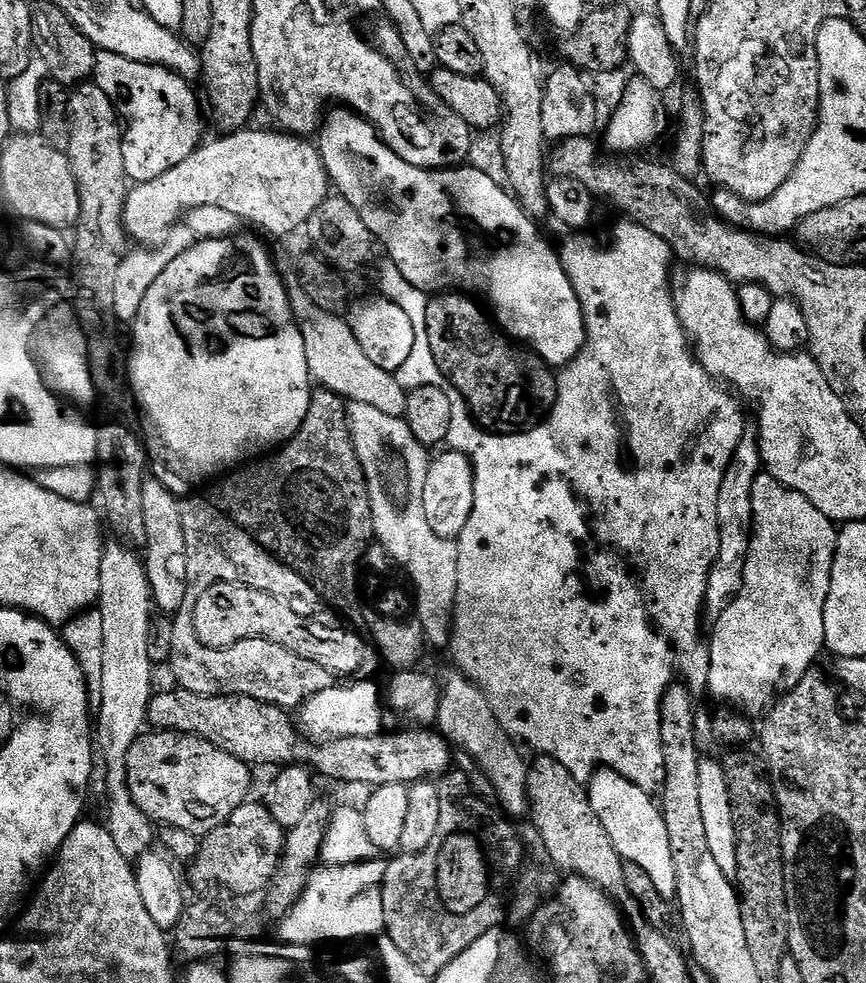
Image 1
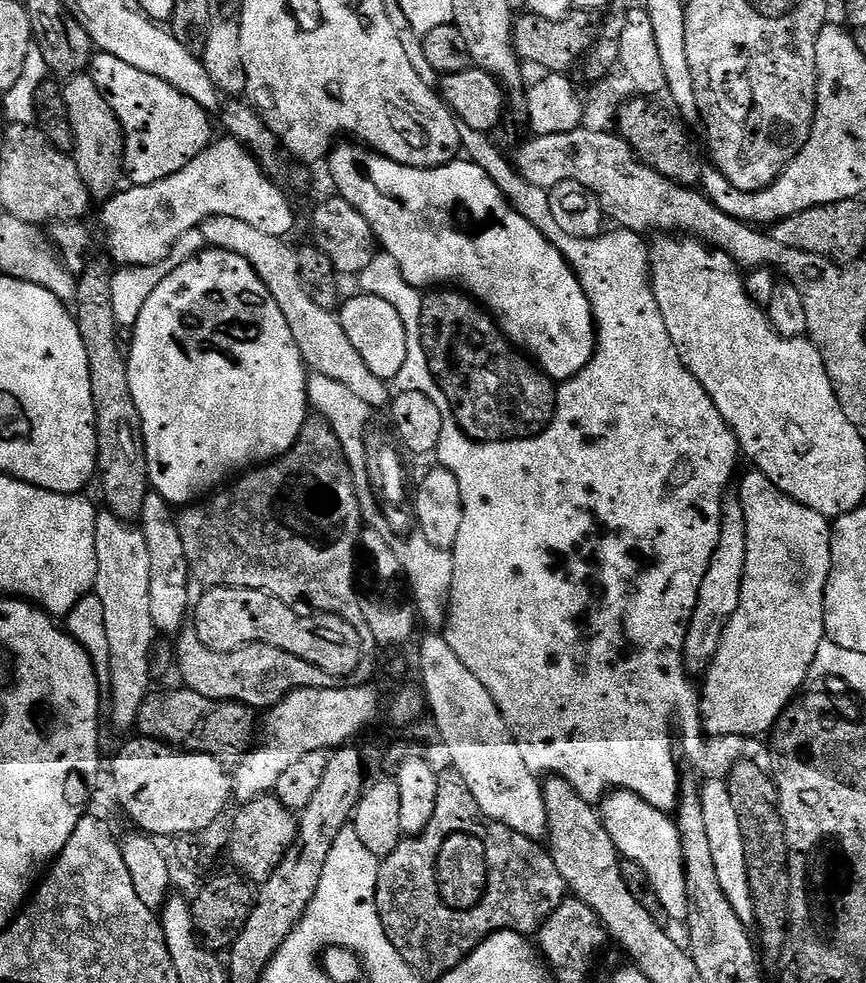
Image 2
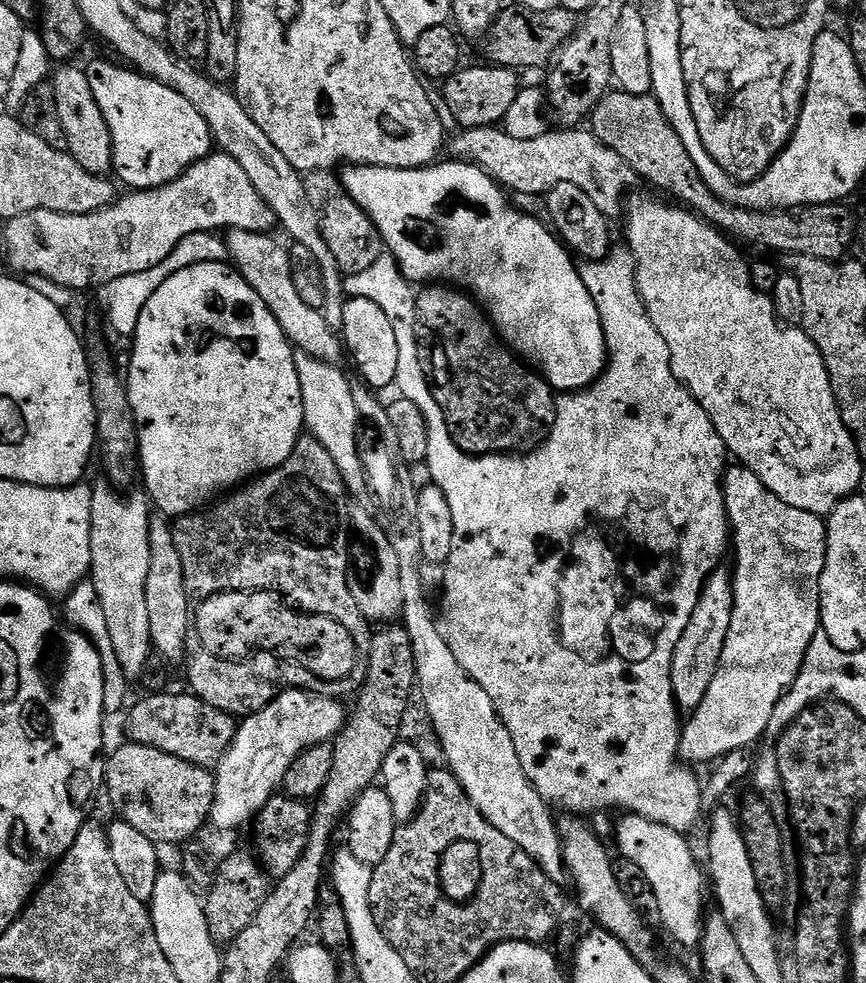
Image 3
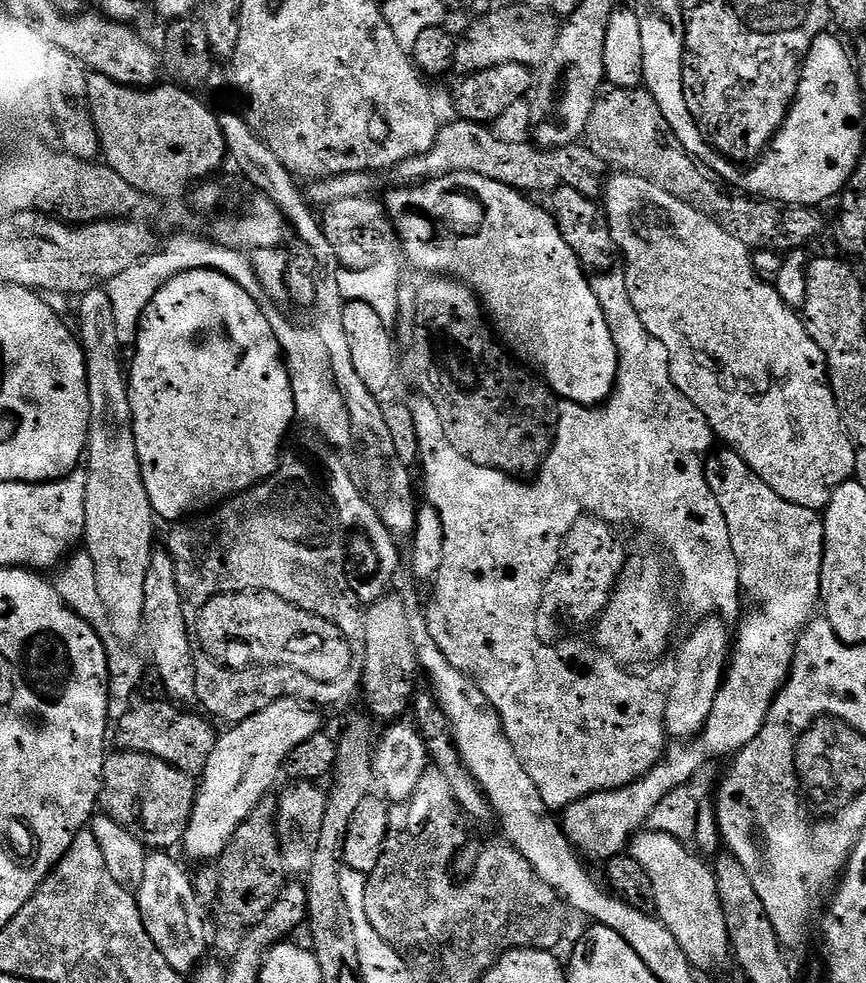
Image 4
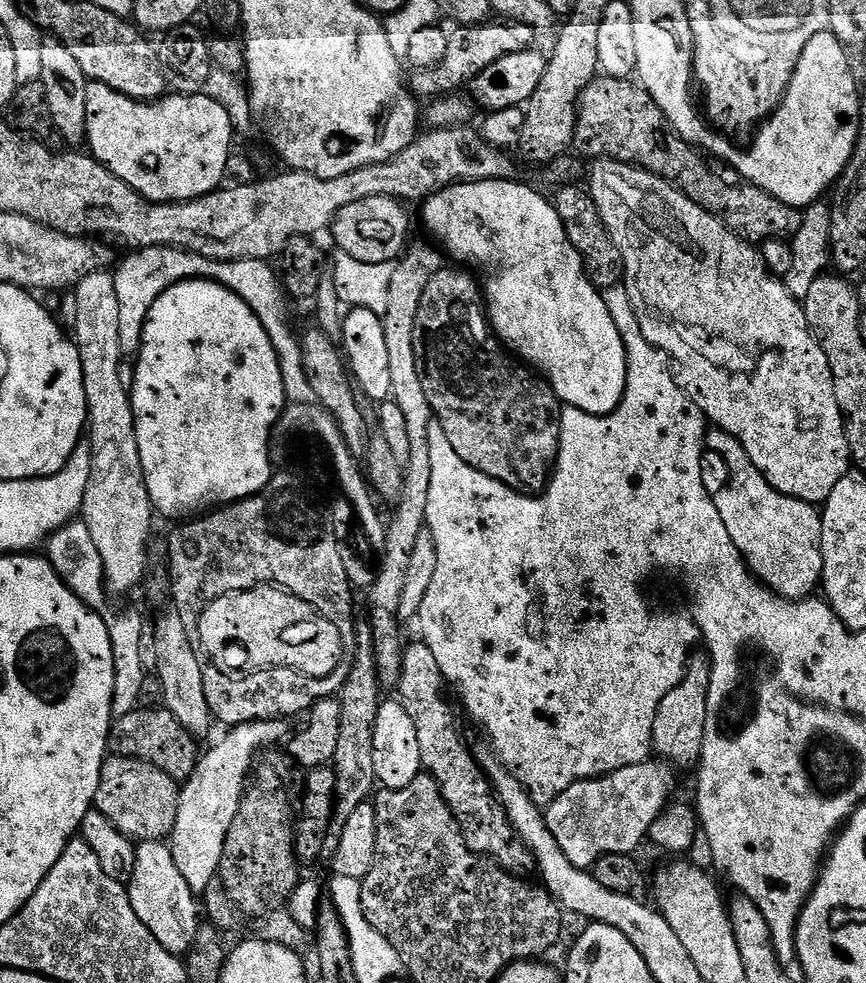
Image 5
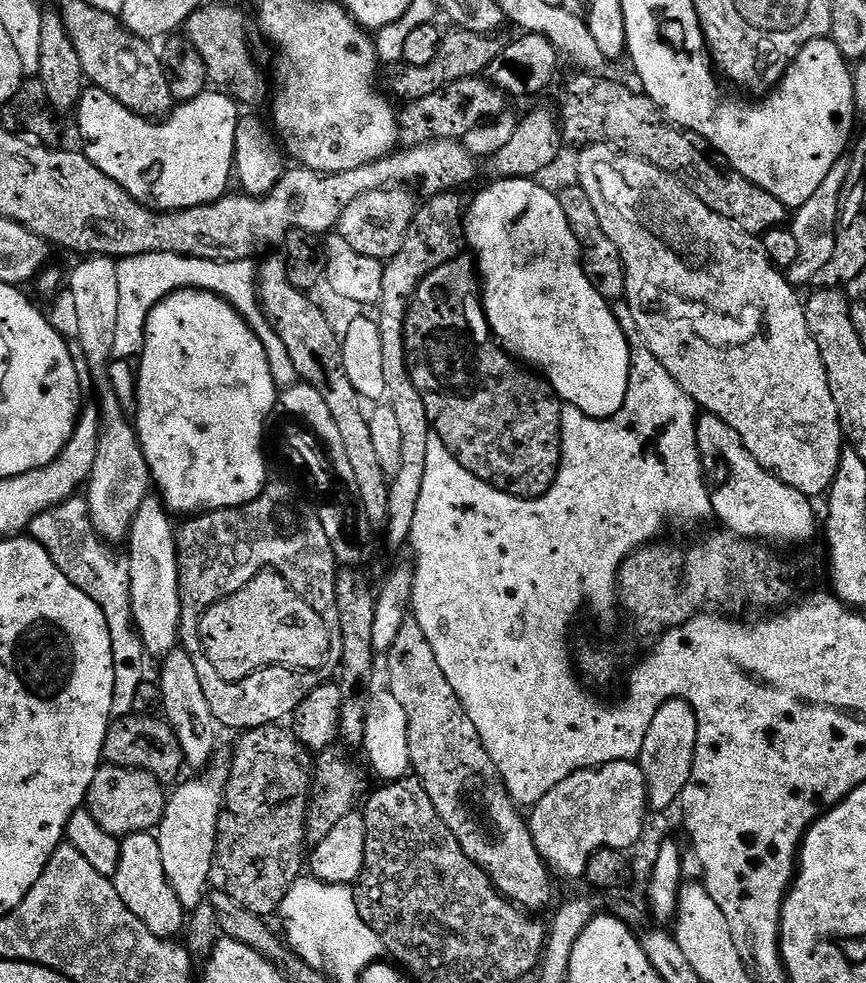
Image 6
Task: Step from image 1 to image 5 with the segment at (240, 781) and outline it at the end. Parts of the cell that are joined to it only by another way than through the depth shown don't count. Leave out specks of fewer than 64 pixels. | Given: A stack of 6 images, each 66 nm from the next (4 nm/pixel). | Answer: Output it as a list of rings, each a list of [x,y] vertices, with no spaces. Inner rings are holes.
[[[109,755],[102,766],[94,808],[106,814],[117,830],[133,841],[163,841],[171,837],[174,818],[178,818],[180,789],[177,780],[150,762]]]

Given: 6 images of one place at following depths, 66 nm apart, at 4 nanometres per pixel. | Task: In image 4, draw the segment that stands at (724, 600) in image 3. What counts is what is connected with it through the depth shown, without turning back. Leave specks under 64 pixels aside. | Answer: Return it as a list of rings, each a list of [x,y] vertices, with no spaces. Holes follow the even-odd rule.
[[[716,614],[697,619],[696,629],[694,624],[675,649],[672,685],[664,707],[664,730],[673,741],[687,742],[701,735],[706,726],[710,706],[714,704],[730,659],[730,628],[728,632],[723,622]]]

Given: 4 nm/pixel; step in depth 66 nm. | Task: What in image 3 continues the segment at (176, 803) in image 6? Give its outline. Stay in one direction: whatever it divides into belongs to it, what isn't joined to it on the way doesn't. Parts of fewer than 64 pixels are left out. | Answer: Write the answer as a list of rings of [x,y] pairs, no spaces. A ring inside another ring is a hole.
[[[291,688],[281,692],[280,696],[262,710],[253,712],[251,716],[243,717],[236,729],[236,737],[232,745],[224,751],[214,768],[216,788],[213,790],[212,810],[210,824],[216,830],[243,829],[244,823],[251,821],[266,806],[271,796],[277,795],[278,789],[283,785],[286,770],[310,746],[327,744],[335,741],[346,723],[346,708],[339,699],[329,696],[320,696],[318,693],[307,692],[300,688]]]

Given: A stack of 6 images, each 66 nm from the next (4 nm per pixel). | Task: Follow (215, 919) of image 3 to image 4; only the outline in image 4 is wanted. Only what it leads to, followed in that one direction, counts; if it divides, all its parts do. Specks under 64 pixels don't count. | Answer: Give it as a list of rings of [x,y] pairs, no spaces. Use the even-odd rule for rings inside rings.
[[[266,798],[238,826],[232,840],[216,864],[220,877],[218,908],[224,911],[224,920],[232,928],[247,929],[264,917],[284,889],[286,861],[280,855],[280,839],[276,837],[277,801]]]

